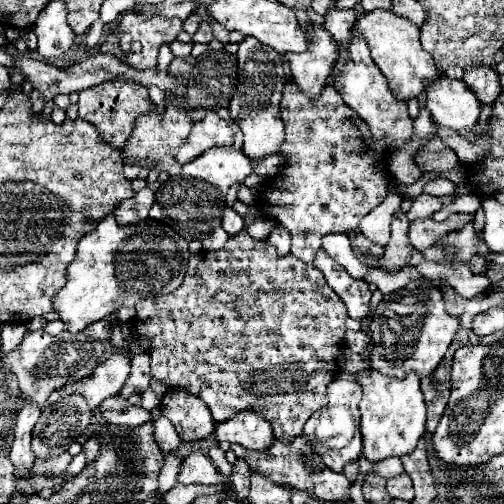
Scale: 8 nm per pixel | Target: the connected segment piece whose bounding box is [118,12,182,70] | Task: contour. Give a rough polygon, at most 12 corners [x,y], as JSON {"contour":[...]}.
{"contour":[[124,12],[118,32],[142,46],[124,54],[132,68],[158,64],[158,48],[182,32],[182,20]]}

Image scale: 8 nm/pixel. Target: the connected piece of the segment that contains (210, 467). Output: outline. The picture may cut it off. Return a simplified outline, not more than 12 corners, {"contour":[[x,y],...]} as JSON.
{"contour":[[200,452],[184,458],[178,484],[222,486],[212,460]]}

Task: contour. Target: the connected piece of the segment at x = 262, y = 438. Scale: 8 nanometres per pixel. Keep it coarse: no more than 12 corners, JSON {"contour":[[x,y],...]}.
{"contour":[[256,412],[216,424],[216,442],[268,450],[272,426]]}

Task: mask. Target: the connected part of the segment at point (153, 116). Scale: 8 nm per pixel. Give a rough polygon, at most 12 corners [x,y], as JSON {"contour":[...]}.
{"contour":[[166,100],[136,122],[126,162],[176,176],[182,166],[168,156],[190,132],[182,108]]}

